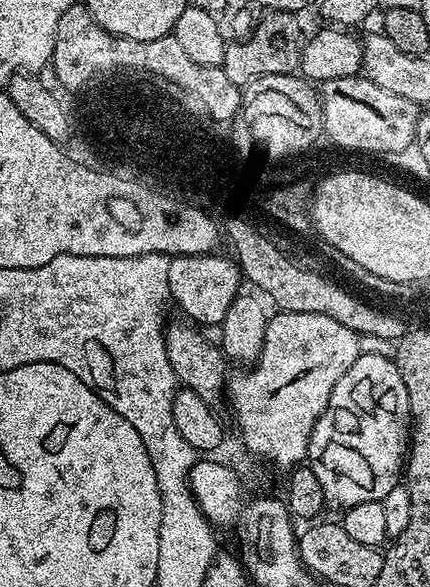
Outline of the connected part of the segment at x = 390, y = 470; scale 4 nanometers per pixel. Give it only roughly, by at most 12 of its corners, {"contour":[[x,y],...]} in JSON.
{"contour":[[362,353],[315,421],[326,504],[387,497],[410,443],[407,385]]}

